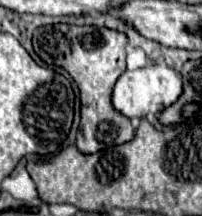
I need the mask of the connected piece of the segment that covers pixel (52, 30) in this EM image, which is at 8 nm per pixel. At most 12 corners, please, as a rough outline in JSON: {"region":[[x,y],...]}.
{"region":[[42,26],[32,44],[80,88],[76,146],[94,154],[134,138],[114,110],[126,34]]}

